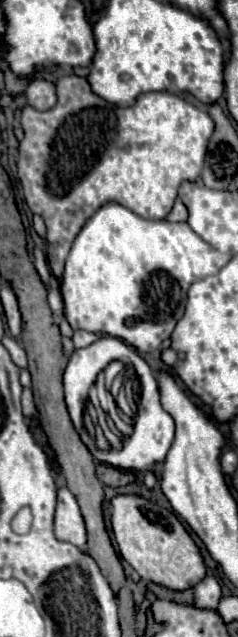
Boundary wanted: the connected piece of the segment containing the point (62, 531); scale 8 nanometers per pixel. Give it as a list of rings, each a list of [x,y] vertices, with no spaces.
[[[68,488],[58,490],[58,504],[56,504],[56,520],[54,520],[54,534],[58,540],[70,542],[76,548],[86,546],[86,528],[78,508],[74,494]]]

